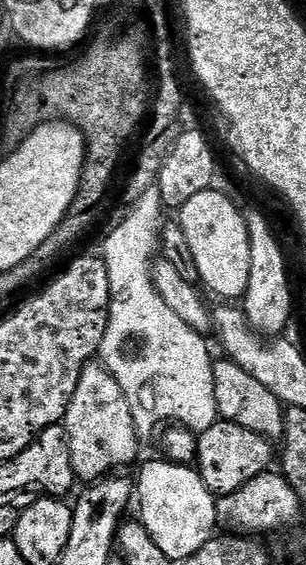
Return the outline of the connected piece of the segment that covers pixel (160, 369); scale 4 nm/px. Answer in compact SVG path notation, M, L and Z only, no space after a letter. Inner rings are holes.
M154 184L145 198L133 203L129 210L122 224L106 239L104 258L110 282L110 320L104 333L100 362L114 374L120 389L124 389L139 436L146 437L169 423L195 433L207 431L220 419L214 396L214 363L206 348L207 340L184 325L184 321L164 305L154 287L152 268L164 222L160 187ZM130 339L146 344L142 355L134 355L130 363L122 363L122 347L128 346Z

